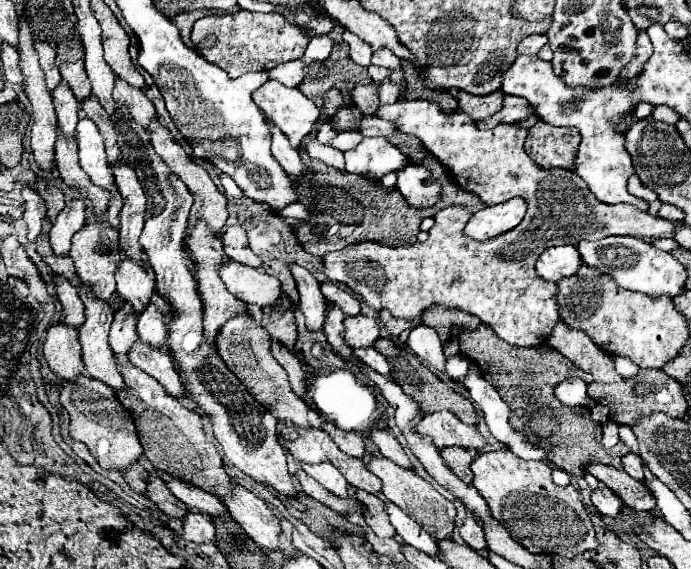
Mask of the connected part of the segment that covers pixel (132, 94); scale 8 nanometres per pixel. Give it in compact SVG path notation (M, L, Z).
M118 79L116 87L114 87L114 97L116 97L118 103L122 103L122 105L128 107L128 111L134 117L134 121L138 125L142 125L144 129L148 129L150 123L154 123L154 119L156 119L154 103L142 93L142 89L130 87L126 81Z

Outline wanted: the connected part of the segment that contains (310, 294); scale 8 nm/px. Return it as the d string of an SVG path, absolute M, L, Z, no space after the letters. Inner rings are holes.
M288 265L294 281L296 281L296 289L300 293L300 301L298 301L298 309L304 313L306 317L306 327L310 331L318 331L322 329L322 319L324 319L324 295L320 291L318 281L300 265Z

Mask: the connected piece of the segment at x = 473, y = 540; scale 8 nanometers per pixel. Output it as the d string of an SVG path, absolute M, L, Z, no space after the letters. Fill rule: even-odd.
M466 517L464 525L460 527L460 535L464 537L464 541L474 549L474 551L480 551L480 549L486 549L486 537L484 537L484 529L482 525L474 519L474 517Z

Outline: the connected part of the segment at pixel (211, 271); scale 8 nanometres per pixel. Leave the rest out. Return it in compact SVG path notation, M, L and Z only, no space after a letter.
M198 223L192 231L190 231L190 239L188 239L188 249L192 249L192 257L194 257L194 265L196 265L196 279L198 279L198 291L202 295L204 301L204 335L206 339L210 339L216 347L216 337L218 331L222 329L222 323L226 323L228 319L236 317L238 313L248 315L248 307L238 301L234 295L230 295L230 291L226 291L226 285L220 279L220 267L226 261L226 253L222 249L222 241L218 235L210 233L206 229L204 223Z

